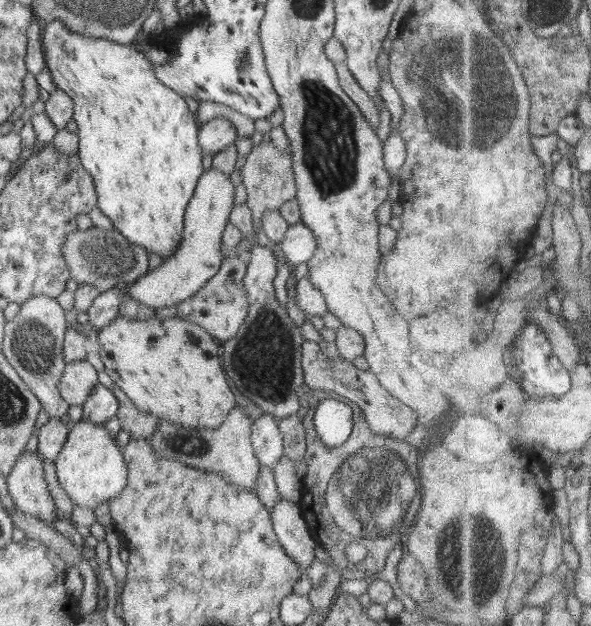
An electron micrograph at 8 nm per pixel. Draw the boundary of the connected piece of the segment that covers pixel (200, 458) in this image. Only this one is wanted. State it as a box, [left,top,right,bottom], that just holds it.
[146,404,261,490]

